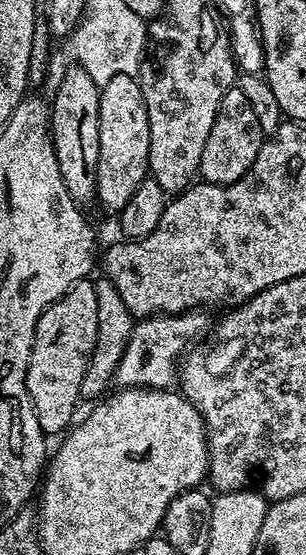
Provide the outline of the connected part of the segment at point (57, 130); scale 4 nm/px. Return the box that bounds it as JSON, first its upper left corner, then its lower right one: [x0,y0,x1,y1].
[49,66,101,206]

